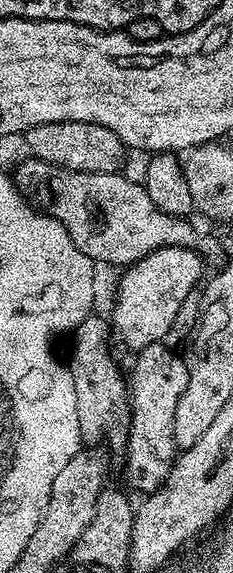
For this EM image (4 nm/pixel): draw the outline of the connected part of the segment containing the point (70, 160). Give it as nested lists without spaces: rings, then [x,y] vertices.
[[[64,121],[63,123],[43,123],[39,127],[31,127],[23,135],[23,141],[29,150],[28,156],[37,157],[43,163],[54,165],[60,169],[69,169],[72,173],[119,173],[126,167],[125,156],[127,150],[115,131],[107,127],[99,127],[99,123],[75,123]]]

